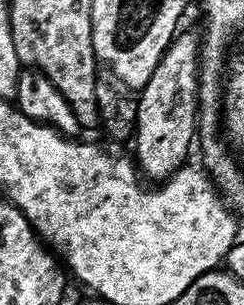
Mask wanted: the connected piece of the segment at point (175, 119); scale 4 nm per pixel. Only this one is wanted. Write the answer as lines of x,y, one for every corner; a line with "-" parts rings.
177,32
173,37
168,49
162,55
158,67
154,67
154,75
150,75
150,83
139,90
136,102
136,153
134,161
139,172
145,178
153,182
160,183
176,173
189,160
188,152
193,152
194,138
196,137
196,92
198,91
198,66
200,63
200,43
201,38
192,33

